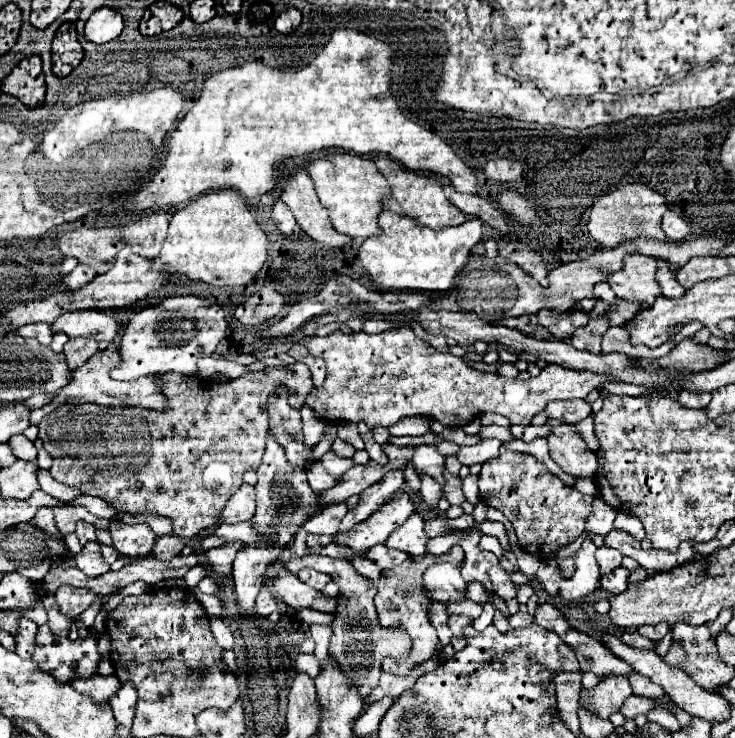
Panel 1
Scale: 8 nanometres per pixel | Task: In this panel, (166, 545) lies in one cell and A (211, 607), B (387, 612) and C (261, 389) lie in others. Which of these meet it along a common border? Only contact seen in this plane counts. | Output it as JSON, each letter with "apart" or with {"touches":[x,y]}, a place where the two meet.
{"A":"apart","B":"apart","C":{"touches":[177,535]}}

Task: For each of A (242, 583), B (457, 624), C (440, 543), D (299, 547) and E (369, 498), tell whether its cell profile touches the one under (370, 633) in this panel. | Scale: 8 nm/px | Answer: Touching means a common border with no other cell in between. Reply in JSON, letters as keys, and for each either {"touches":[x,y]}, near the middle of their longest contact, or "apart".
{"A":{"touches":[280,553]},"B":"apart","C":"apart","D":{"touches":[296,555]},"E":"apart"}

